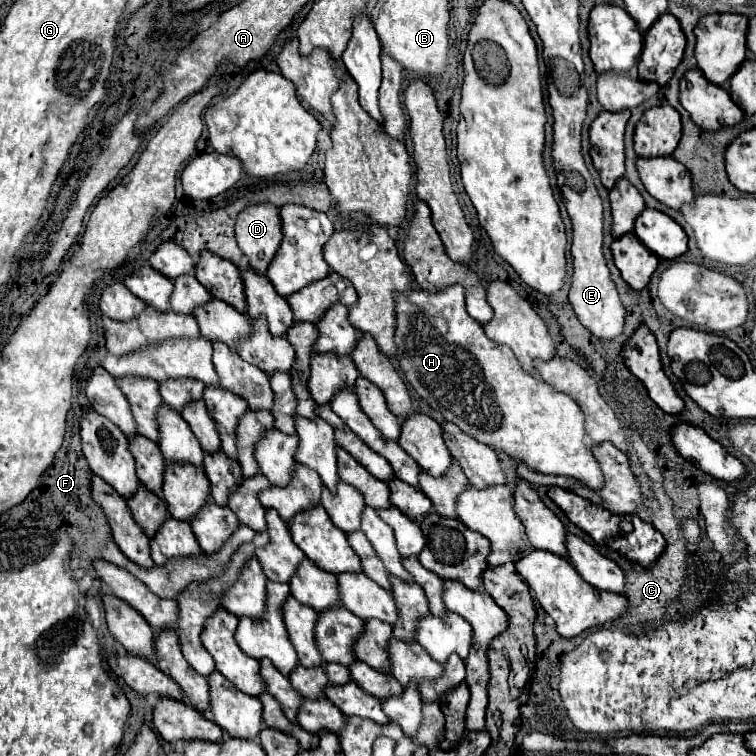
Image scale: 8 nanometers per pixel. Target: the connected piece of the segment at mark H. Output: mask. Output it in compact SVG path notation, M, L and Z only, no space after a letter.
M449 285L439 291L423 291L409 287L407 291L395 291L395 345L397 361L405 379L425 399L435 411L439 411L447 421L455 423L463 433L475 437L477 441L503 449L511 457L527 463L533 471L549 475L567 475L583 481L591 489L603 485L603 473L585 443L583 413L579 405L565 393L557 391L549 383L529 375L515 361L515 355L507 345L491 341L483 327L471 319L465 311L463 287Z

